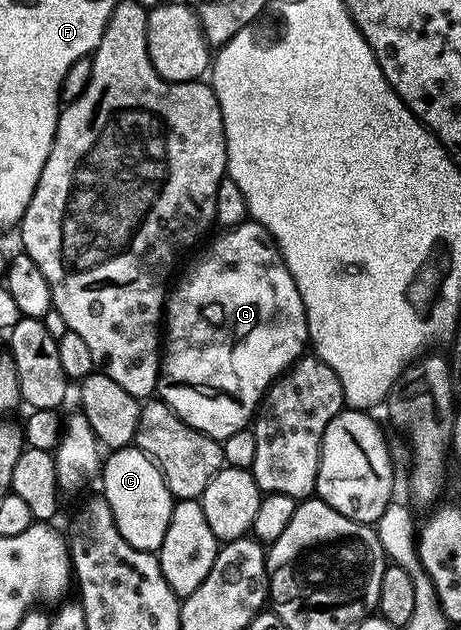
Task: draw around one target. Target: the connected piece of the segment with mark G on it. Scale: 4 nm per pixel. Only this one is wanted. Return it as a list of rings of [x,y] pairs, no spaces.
[[[253,221],[241,223],[240,226],[229,228],[225,233],[222,233],[222,236],[203,253],[202,260],[194,267],[194,272],[178,288],[175,286],[169,292],[164,312],[164,354],[160,359],[161,374],[158,377],[157,394],[162,402],[170,406],[185,423],[192,425],[192,429],[219,441],[232,437],[232,433],[237,431],[247,430],[248,424],[255,418],[258,404],[261,403],[267,389],[274,384],[279,375],[303,358],[305,351],[302,350],[307,350],[308,347],[306,310],[300,301],[300,293],[288,273],[285,261],[278,253],[277,246],[267,242],[263,235],[262,226]]]

